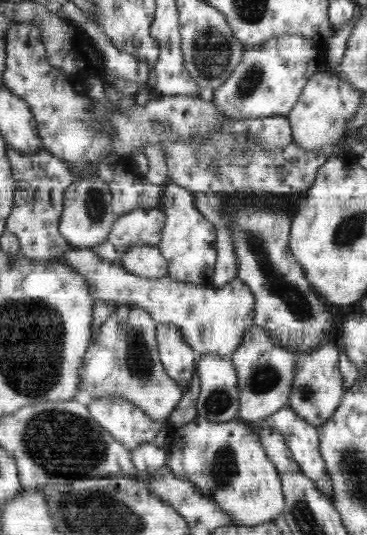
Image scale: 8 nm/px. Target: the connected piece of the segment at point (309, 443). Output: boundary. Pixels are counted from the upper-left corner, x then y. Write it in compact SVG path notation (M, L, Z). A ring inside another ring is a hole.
M288 407L275 411L271 416L252 423L256 430L260 427L273 427L282 436L286 442L286 447L290 450L292 459L297 463L300 471L309 477L318 488L326 496L333 495L333 485L330 476L327 474L325 461L322 459L319 450L320 428L308 423L303 417L300 417L293 409Z

